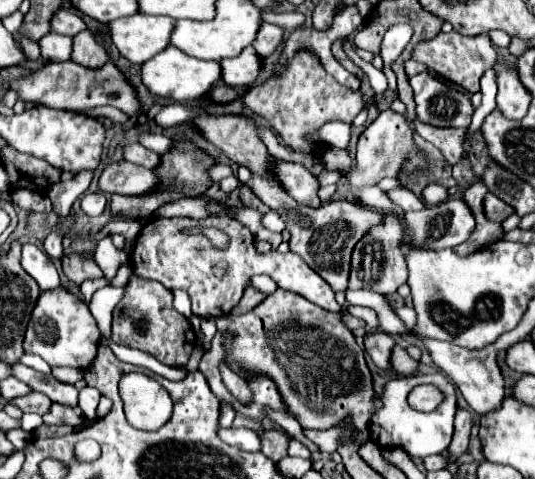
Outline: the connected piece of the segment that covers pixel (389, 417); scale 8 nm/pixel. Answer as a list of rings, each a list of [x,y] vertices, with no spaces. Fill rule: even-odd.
[[[417,373],[417,375],[393,379],[385,385],[381,399],[383,399],[383,407],[379,411],[375,411],[371,417],[371,441],[373,443],[387,447],[387,449],[401,447],[409,455],[421,457],[421,459],[427,455],[437,455],[437,453],[447,451],[451,437],[453,437],[453,419],[455,419],[455,411],[457,411],[455,387],[447,377],[443,377],[441,373],[435,373],[435,375]],[[423,383],[435,385],[445,395],[443,403],[439,403],[437,409],[431,413],[419,413],[407,405],[407,395],[411,393],[411,389],[417,385],[423,385]]]

